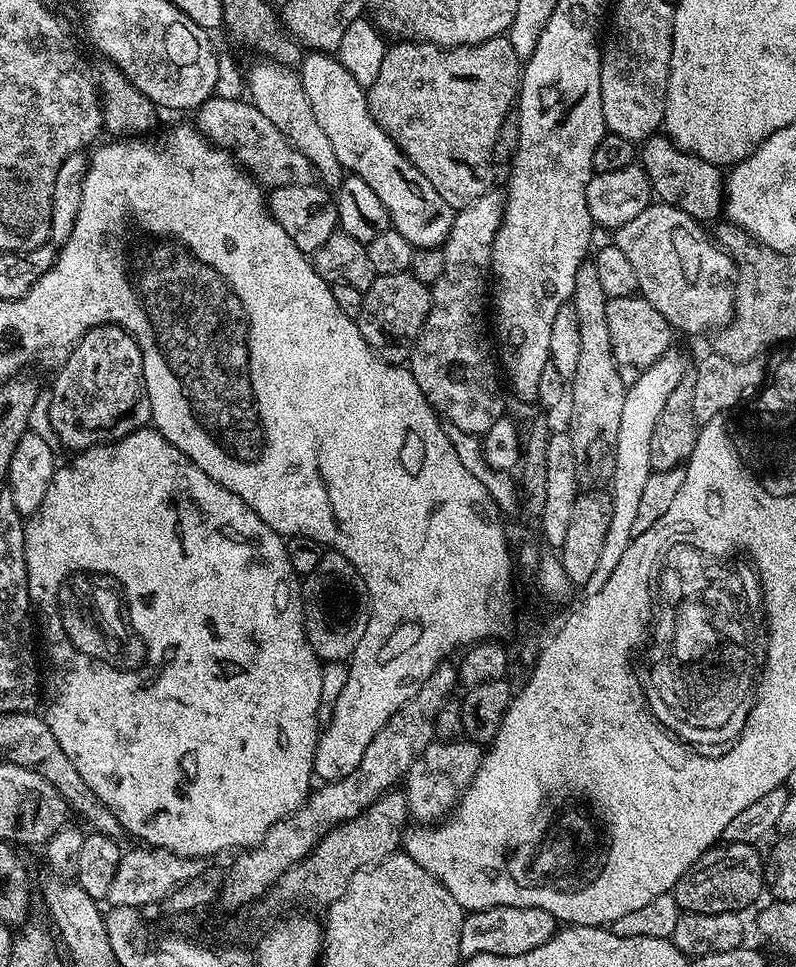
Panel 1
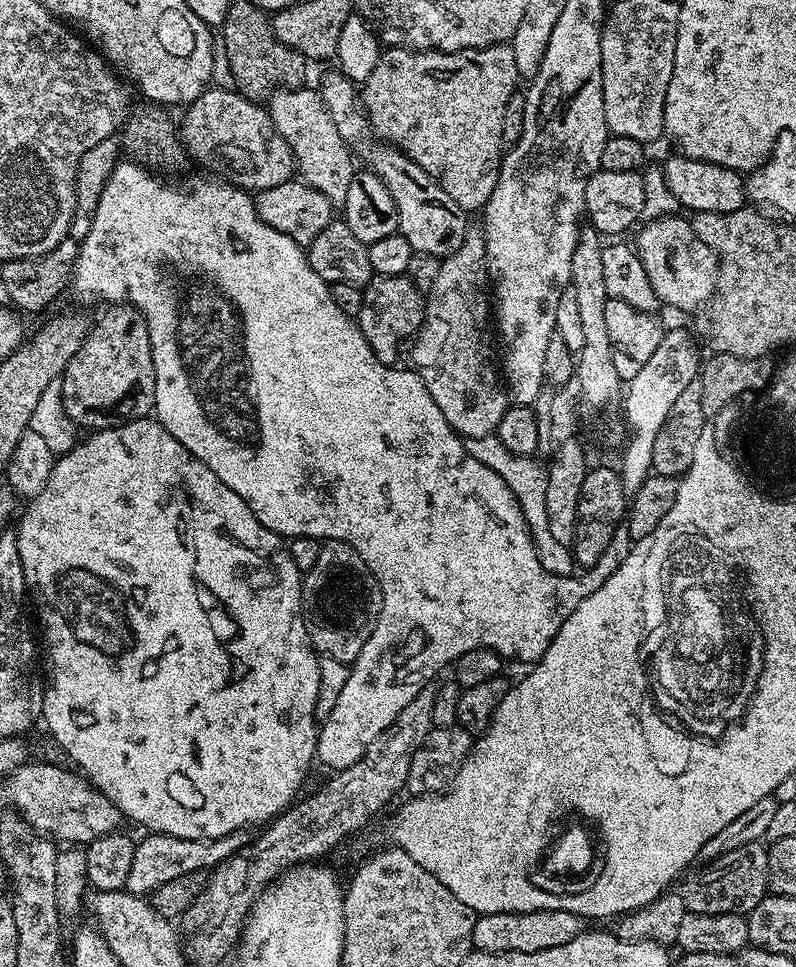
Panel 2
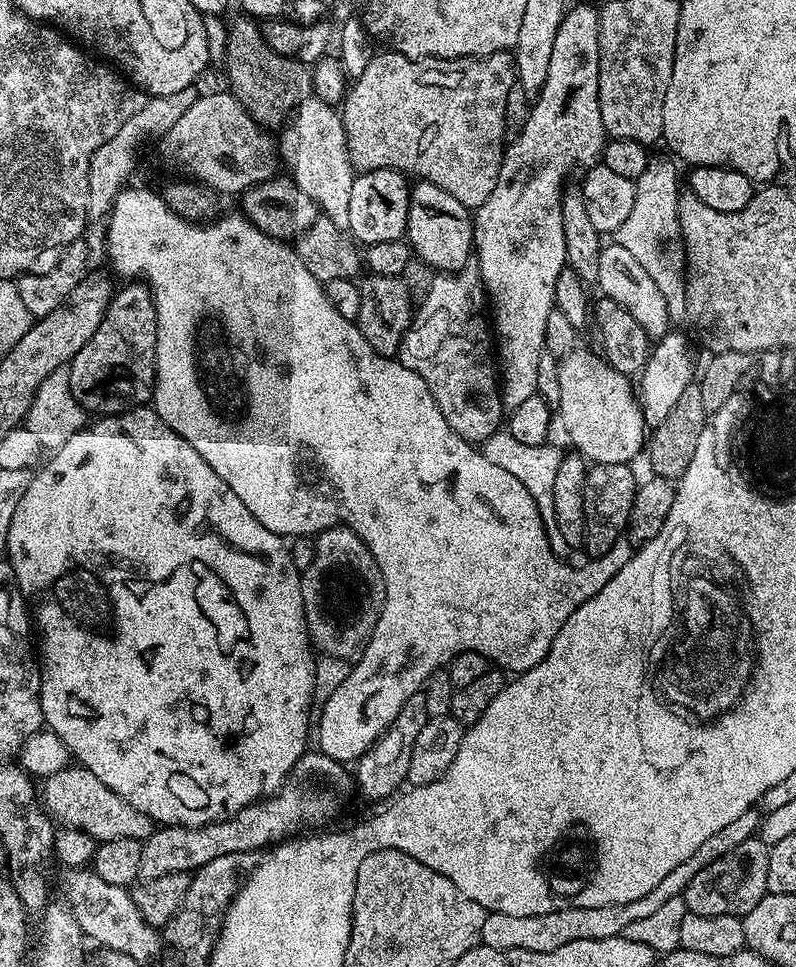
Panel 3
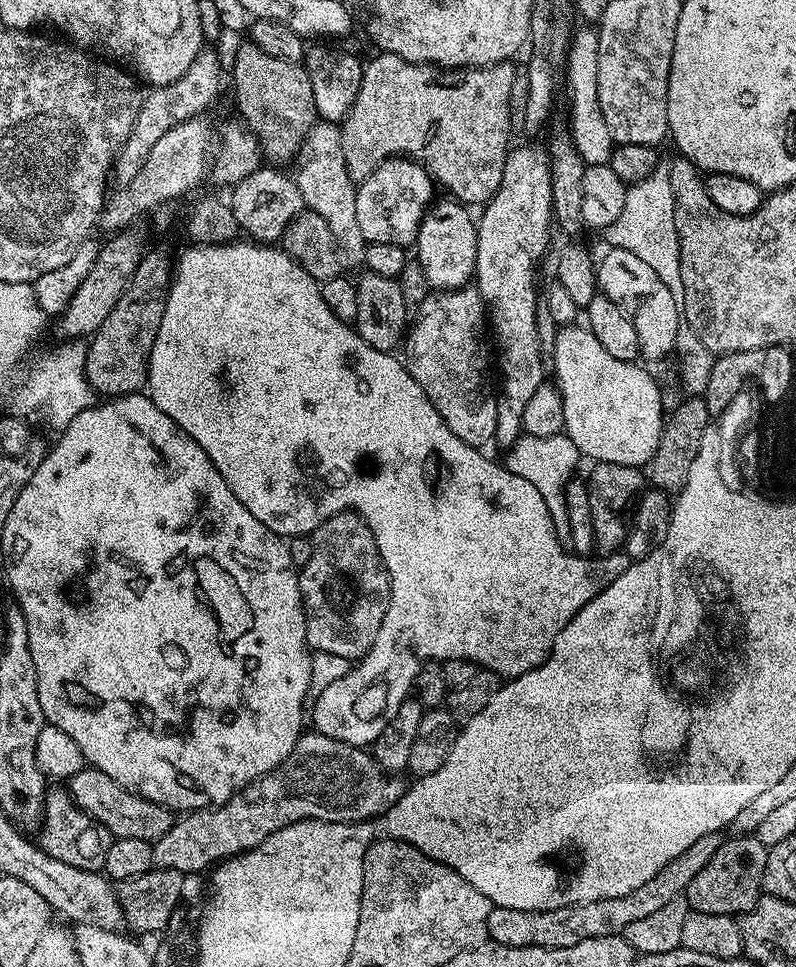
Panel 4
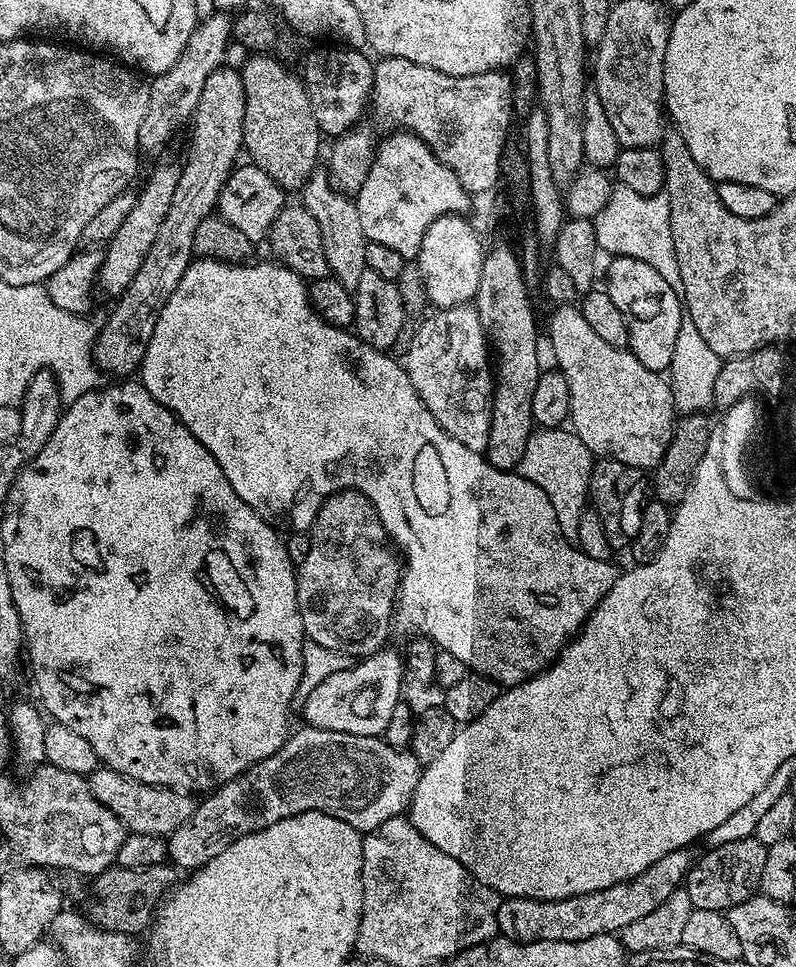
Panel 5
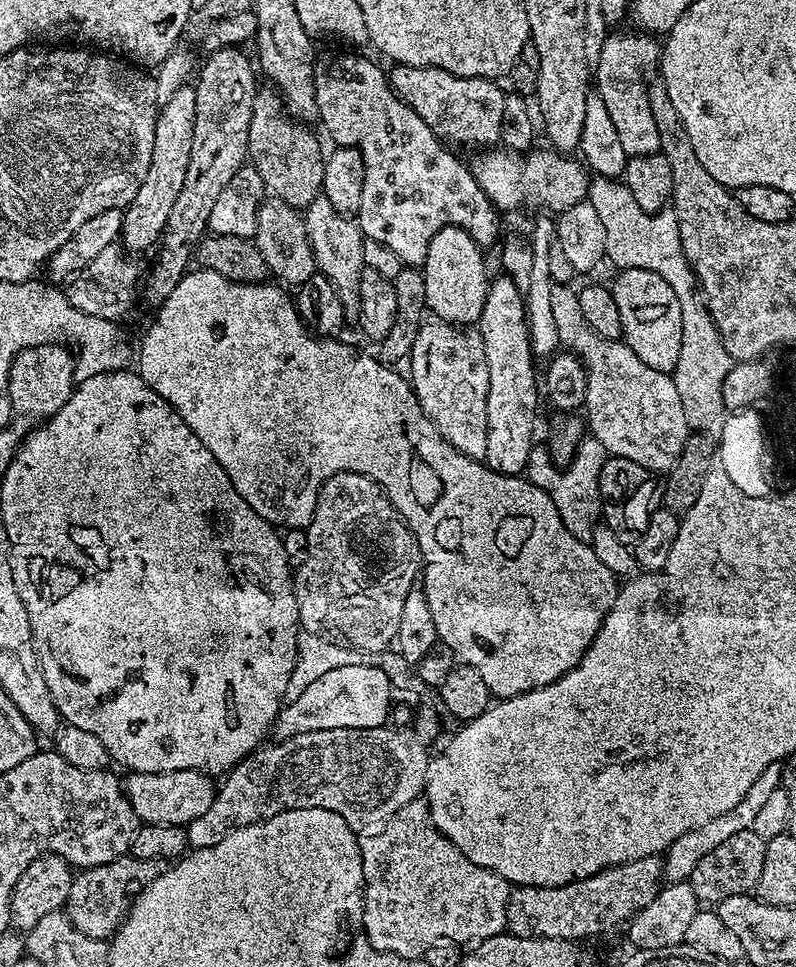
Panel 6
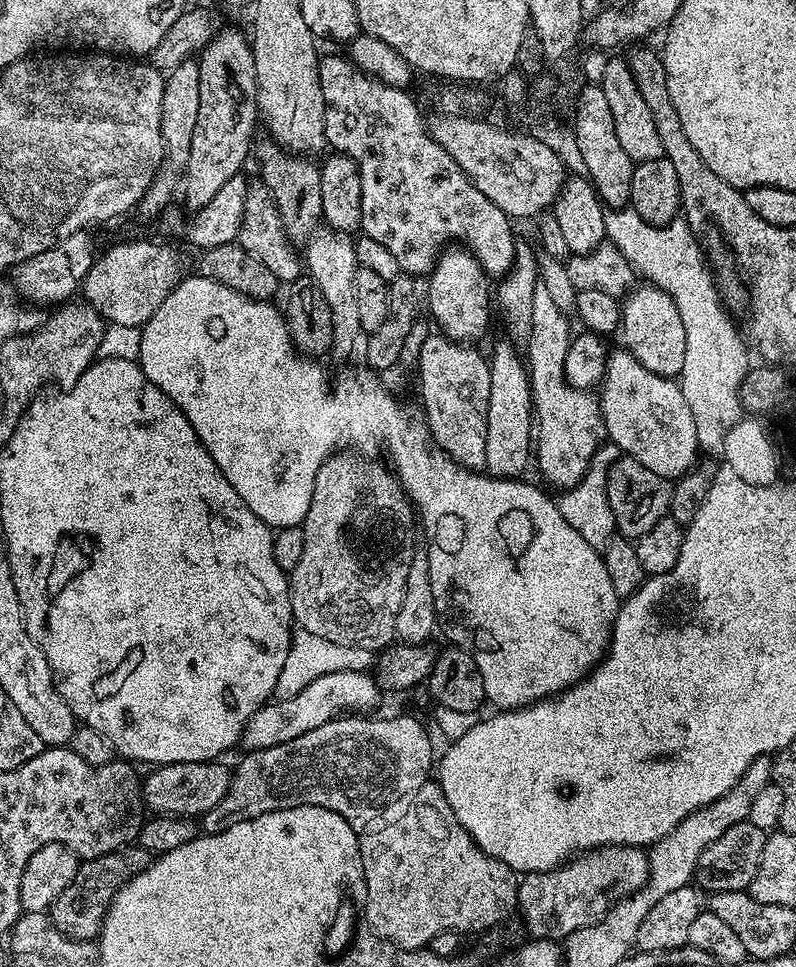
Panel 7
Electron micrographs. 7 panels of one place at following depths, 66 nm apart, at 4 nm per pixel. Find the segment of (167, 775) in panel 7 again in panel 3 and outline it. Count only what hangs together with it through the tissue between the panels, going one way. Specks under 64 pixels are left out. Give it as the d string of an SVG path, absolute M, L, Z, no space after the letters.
M69 766L63 768L58 774L47 777L43 784L42 803L45 812L52 817L53 821L90 834L97 842L114 838L134 838L143 842L154 831L154 821L150 817L142 814L142 810L134 810L134 806L130 806L126 798L114 794L110 786L98 782L98 778L90 774L90 770Z

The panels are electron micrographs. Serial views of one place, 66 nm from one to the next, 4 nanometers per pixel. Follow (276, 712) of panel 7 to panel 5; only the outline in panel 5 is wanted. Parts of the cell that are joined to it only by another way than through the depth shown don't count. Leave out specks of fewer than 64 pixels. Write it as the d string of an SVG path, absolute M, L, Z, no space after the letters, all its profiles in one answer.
M385 646L379 652L373 652L371 656L363 657L352 667L342 670L338 674L330 674L318 686L307 689L304 700L303 723L310 728L322 730L338 730L342 734L354 734L355 736L383 736L388 729L390 714L394 714L394 706L401 703L400 687L406 683L405 661L398 651L391 652L391 647Z

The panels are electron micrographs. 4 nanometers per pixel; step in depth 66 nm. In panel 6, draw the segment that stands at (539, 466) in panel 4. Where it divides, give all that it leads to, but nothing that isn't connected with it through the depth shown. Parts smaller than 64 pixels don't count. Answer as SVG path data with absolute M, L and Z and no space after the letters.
M591 434L585 435L581 439L580 445L576 447L576 453L572 455L572 461L564 467L557 466L547 447L534 446L530 450L530 462L526 469L526 478L534 486L546 490L558 506L558 514L570 530L570 534L576 540L591 541L593 529L596 528L602 516L600 506L600 475L602 466L609 458L601 442L596 440Z

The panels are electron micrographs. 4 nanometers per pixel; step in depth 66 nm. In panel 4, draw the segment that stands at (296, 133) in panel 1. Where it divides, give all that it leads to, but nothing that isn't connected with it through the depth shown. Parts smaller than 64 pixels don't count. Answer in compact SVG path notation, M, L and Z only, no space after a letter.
M317 122L304 138L304 145L294 161L294 179L298 190L302 190L304 207L309 212L317 212L330 226L334 242L338 246L343 263L359 265L364 258L366 241L362 229L358 227L357 185L346 170L346 160L342 158L342 138L340 129L332 122Z

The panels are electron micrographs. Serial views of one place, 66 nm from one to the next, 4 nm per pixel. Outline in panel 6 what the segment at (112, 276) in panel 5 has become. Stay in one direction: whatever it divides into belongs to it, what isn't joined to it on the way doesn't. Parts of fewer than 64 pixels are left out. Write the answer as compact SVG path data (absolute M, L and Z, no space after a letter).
M188 82L181 85L168 100L159 105L154 126L154 154L150 154L150 170L146 170L146 182L138 186L138 194L134 194L128 207L123 209L120 240L129 253L137 254L136 252L146 251L152 243L155 245L164 235L164 227L170 218L170 210L174 210L174 201L178 199L178 194L182 191L182 182L186 179L186 166L190 166L190 142L194 142L195 113L196 89Z

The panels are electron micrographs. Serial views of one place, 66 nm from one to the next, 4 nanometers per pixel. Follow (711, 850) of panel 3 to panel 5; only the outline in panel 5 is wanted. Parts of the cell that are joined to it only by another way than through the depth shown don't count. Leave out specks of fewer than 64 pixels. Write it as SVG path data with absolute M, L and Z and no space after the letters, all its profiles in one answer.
M691 847L674 850L670 854L666 854L666 858L658 858L658 862L654 862L654 866L642 870L642 874L638 874L636 879L630 880L626 884L615 884L606 890L598 890L565 900L530 900L527 896L501 899L496 915L496 931L503 939L519 940L521 944L542 942L543 940L578 942L595 936L618 934L623 928L630 926L630 922L635 922L637 918L651 914L657 906L662 906L662 902L666 902L666 898L670 898L670 894L674 894L681 888L684 881L688 879L688 871L691 870L694 863L692 851Z

